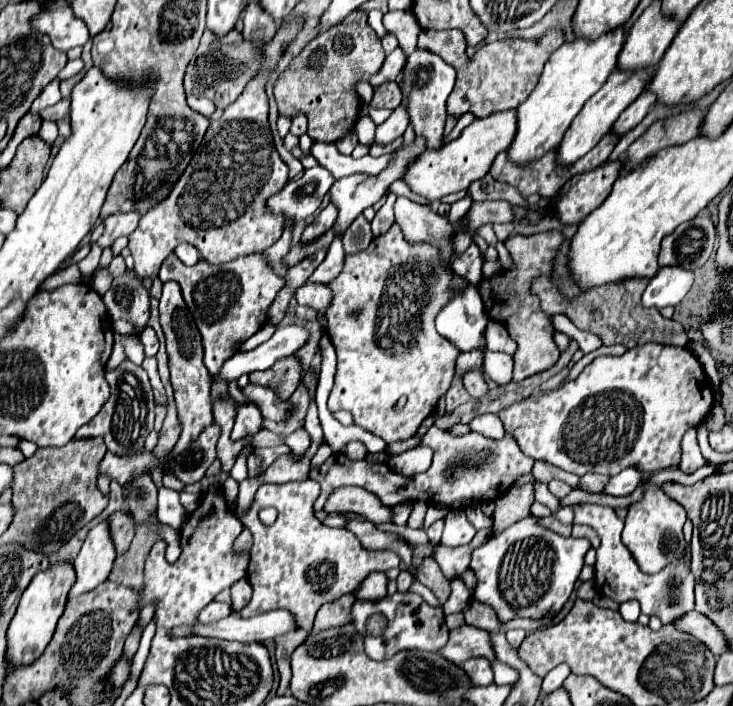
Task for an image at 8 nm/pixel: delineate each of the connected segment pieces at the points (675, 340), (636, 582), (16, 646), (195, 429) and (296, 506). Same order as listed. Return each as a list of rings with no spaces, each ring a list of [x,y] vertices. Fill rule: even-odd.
[[[539,276],[531,282],[531,292],[539,296],[541,310],[545,314],[569,316],[579,330],[599,336],[603,340],[603,346],[623,344],[625,348],[635,348],[635,346],[643,346],[645,342],[687,346],[689,340],[685,328],[679,322],[663,318],[659,310],[641,306],[641,292],[643,286],[647,286],[647,282],[649,280],[639,278],[639,282],[623,282],[623,286],[599,286],[599,290],[589,290],[587,294],[579,294],[573,300],[565,300],[547,280],[547,276]]]
[[[573,504],[575,520],[579,524],[589,524],[601,538],[601,544],[597,548],[597,562],[595,562],[595,588],[599,594],[615,600],[615,602],[627,602],[637,600],[641,604],[641,612],[649,616],[659,616],[663,624],[671,624],[681,614],[693,610],[693,576],[689,566],[685,564],[685,558],[679,562],[673,562],[673,568],[665,568],[659,574],[643,574],[629,552],[629,548],[621,540],[623,520],[617,518],[613,508],[597,506],[597,504]]]
[[[71,564],[49,566],[49,570],[39,572],[31,580],[31,586],[27,586],[27,590],[21,594],[17,612],[7,628],[5,660],[11,662],[11,666],[29,666],[43,654],[43,650],[51,642],[57,620],[61,618],[61,614],[65,610],[67,592],[71,588],[71,582],[75,582],[75,572],[71,570]]]
[[[165,282],[163,284],[163,296],[159,304],[161,312],[161,326],[167,340],[167,354],[169,354],[169,370],[171,370],[171,384],[175,390],[175,402],[177,402],[177,414],[181,422],[181,434],[171,450],[169,458],[175,460],[177,454],[189,448],[189,444],[203,432],[203,428],[213,424],[213,410],[211,410],[211,376],[203,364],[203,346],[201,346],[201,334],[191,318],[191,312],[183,300],[181,286],[177,282]]]
[[[311,478],[301,480],[301,482],[287,482],[287,484],[263,484],[257,490],[253,506],[241,518],[241,522],[253,534],[253,546],[249,550],[249,568],[247,568],[247,578],[253,586],[253,598],[239,612],[243,618],[251,618],[251,616],[257,616],[257,614],[263,614],[269,610],[285,608],[285,610],[293,610],[295,618],[299,620],[299,628],[311,630],[315,612],[323,604],[333,602],[333,600],[341,598],[343,594],[353,592],[369,572],[373,572],[373,570],[385,572],[385,570],[397,568],[401,564],[401,560],[395,552],[367,550],[361,546],[359,538],[353,532],[349,532],[345,528],[329,528],[329,526],[321,524],[313,510],[313,504],[317,498],[319,498],[319,482],[315,482]],[[269,506],[277,510],[277,520],[267,526],[259,520],[259,510],[269,508]]]

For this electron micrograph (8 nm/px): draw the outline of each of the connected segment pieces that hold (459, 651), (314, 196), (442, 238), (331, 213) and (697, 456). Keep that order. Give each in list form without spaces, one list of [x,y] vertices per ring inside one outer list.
[[[463,624],[457,630],[451,630],[447,646],[441,650],[441,654],[461,666],[471,656],[483,656],[487,660],[495,660],[495,650],[491,646],[491,636],[487,630]]]
[[[315,166],[305,170],[299,180],[289,182],[285,188],[267,198],[267,210],[273,214],[285,216],[287,222],[301,222],[311,216],[319,206],[331,182],[335,178],[323,166]]]
[[[397,196],[395,200],[395,222],[403,228],[409,242],[431,242],[441,248],[441,258],[451,256],[451,236],[453,226],[447,216],[437,214],[431,204],[417,204],[407,196]]]
[[[329,204],[327,208],[323,208],[323,210],[319,212],[319,216],[305,228],[305,232],[303,232],[303,236],[301,236],[301,244],[309,244],[309,242],[317,240],[319,236],[323,236],[323,234],[333,226],[335,218],[337,218],[335,206]]]
[[[695,428],[687,430],[687,434],[685,434],[683,440],[681,440],[681,448],[683,448],[683,456],[681,456],[679,468],[681,468],[683,472],[693,472],[693,470],[699,470],[699,468],[703,468],[703,466],[709,464],[709,462],[703,458],[701,450],[699,450],[697,430],[695,430]]]

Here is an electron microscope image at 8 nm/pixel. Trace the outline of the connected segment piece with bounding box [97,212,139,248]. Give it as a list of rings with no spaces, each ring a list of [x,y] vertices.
[[[127,212],[127,214],[111,214],[103,220],[105,224],[105,232],[103,236],[97,240],[97,244],[101,248],[107,248],[111,246],[119,236],[129,236],[135,228],[137,228],[137,222],[139,222],[139,214],[135,212]]]

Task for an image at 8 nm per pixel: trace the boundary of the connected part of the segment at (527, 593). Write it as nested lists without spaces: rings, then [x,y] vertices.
[[[523,518],[501,534],[493,534],[473,552],[471,570],[477,574],[473,598],[493,606],[503,622],[511,618],[539,620],[557,614],[573,592],[589,546],[587,538],[563,538],[539,526],[533,518]]]

